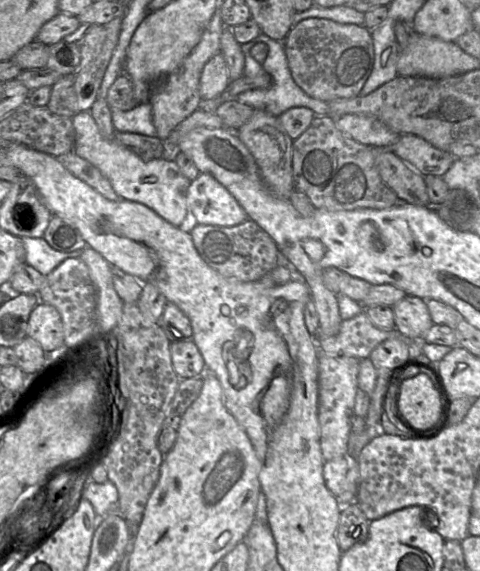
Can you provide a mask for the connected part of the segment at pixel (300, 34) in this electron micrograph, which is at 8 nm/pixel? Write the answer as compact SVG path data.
M310 18L293 26L282 42L295 83L310 97L330 102L354 98L369 78L375 60L371 31L365 26Z

